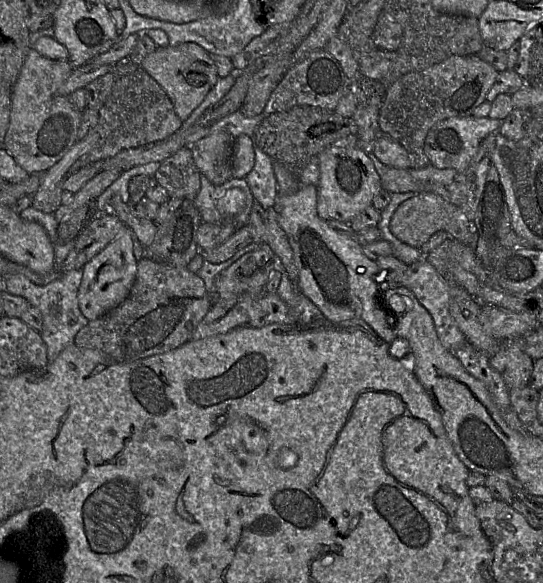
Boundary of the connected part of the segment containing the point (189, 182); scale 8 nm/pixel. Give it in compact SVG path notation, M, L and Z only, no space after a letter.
M184 147L163 160L154 177L169 197L194 200L200 191L200 172L190 147Z

